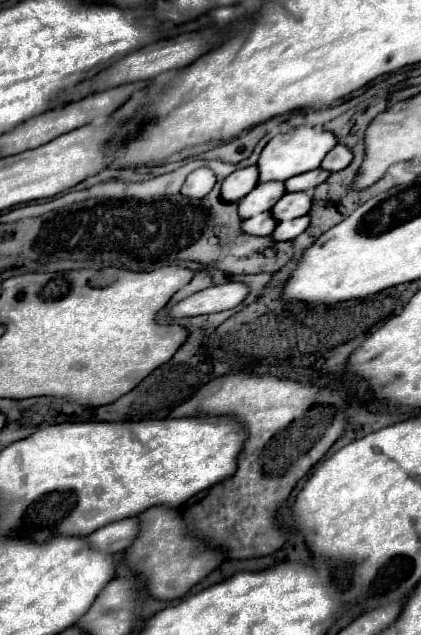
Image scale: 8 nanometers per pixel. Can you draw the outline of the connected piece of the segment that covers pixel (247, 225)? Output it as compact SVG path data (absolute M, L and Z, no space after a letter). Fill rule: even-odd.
M270 211L258 213L250 219L246 219L242 223L242 229L250 235L272 235L274 229L276 229L276 219L270 215Z

